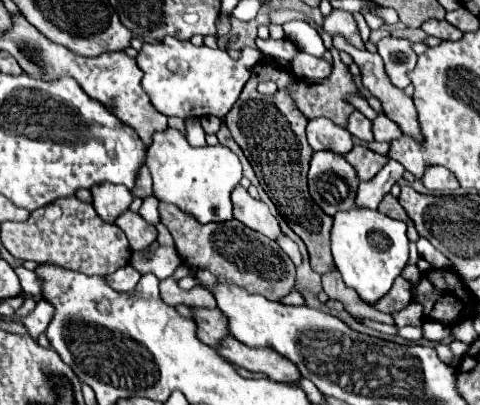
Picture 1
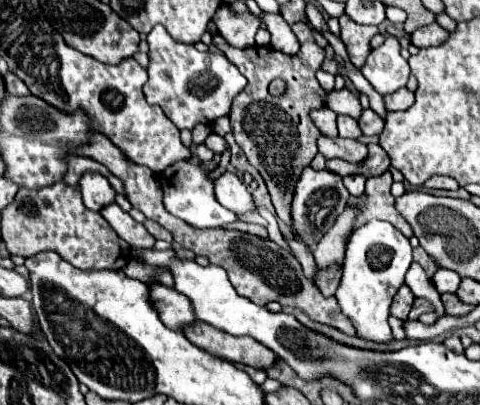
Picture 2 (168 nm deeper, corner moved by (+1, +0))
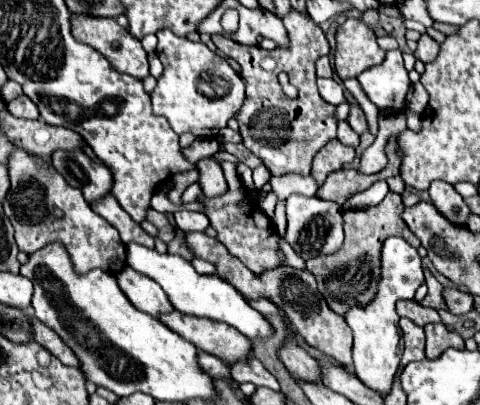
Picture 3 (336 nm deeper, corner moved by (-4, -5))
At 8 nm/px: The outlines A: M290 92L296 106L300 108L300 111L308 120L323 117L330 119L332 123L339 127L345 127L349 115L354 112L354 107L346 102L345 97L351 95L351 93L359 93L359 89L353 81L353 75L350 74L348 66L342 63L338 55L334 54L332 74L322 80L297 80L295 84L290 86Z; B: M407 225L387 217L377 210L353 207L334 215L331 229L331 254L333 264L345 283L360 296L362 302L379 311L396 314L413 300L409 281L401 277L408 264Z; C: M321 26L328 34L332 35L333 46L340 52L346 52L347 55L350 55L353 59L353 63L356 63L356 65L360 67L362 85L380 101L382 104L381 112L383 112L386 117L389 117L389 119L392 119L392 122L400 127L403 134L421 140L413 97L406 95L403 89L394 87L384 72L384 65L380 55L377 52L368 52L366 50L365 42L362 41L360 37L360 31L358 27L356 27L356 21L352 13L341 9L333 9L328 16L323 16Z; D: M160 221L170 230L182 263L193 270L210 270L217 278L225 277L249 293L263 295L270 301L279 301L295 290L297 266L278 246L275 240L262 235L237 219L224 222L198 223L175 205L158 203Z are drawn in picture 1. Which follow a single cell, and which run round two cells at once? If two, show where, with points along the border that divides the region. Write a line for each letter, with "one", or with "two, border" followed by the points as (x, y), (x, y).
A: one
B: two, border (400, 276), (388, 291), (374, 306)
C: two, border (332, 35), (339, 33), (354, 46), (365, 50)
D: one

